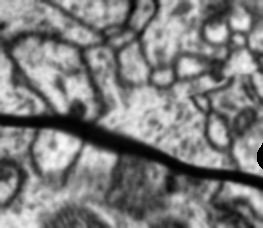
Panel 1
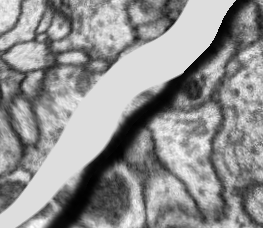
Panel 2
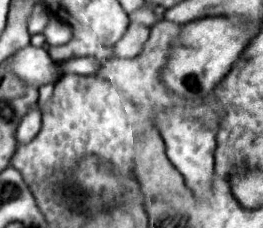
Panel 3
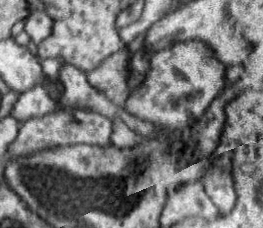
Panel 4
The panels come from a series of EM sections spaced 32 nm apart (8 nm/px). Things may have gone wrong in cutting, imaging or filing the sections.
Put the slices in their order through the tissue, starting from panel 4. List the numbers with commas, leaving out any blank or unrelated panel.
4, 2, 3, 1

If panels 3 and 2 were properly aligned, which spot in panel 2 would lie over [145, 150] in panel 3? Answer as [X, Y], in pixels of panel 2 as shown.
[137, 152]

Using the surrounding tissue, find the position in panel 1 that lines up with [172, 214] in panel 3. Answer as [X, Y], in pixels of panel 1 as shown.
[75, 213]

